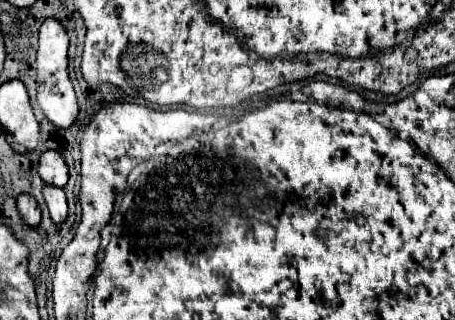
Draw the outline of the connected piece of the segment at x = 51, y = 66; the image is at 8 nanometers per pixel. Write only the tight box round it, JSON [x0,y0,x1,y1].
[37,18,79,128]

